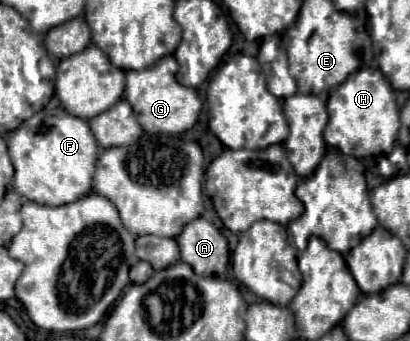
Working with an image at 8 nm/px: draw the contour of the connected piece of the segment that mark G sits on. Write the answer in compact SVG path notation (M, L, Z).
M164 56L152 68L126 72L124 96L132 104L138 124L148 134L182 134L182 132L190 130L198 120L198 114L202 110L202 102L200 102L194 88L186 88L176 82L176 76L174 76L176 70L178 70L176 58Z

